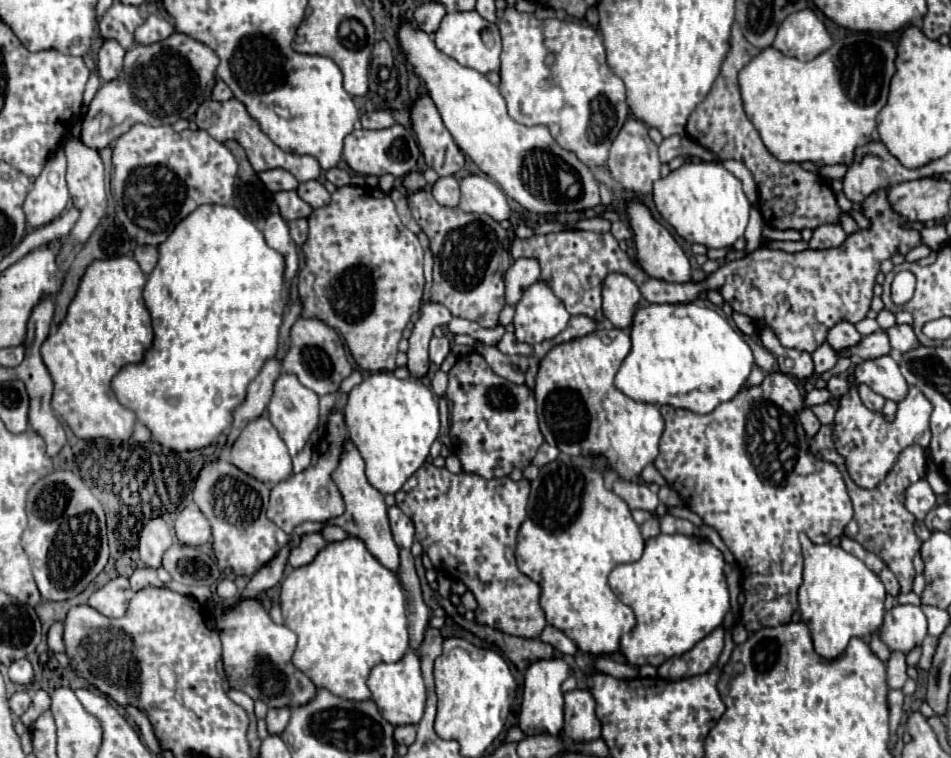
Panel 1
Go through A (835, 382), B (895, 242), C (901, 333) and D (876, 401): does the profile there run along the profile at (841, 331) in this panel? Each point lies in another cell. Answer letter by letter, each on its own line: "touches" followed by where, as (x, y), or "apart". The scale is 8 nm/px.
A: apart
B: touches (838, 323)
C: apart
D: apart

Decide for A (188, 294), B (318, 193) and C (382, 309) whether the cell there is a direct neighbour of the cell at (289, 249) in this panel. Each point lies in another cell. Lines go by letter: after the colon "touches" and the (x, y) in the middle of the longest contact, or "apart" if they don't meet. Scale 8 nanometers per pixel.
A: touches (275, 250)
B: apart
C: touches (301, 260)

